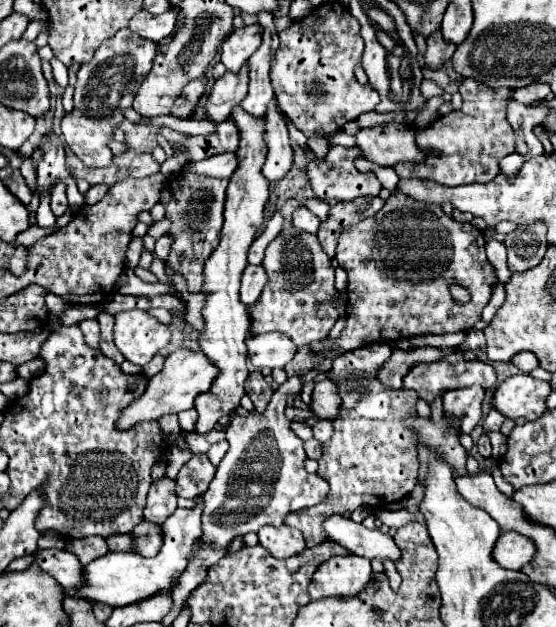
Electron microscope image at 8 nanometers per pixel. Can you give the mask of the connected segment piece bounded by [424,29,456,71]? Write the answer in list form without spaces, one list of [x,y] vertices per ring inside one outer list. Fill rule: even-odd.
[[[440,29],[434,31],[434,35],[428,35],[428,49],[424,53],[426,67],[432,69],[432,71],[440,69],[446,61],[452,59],[454,51],[456,51],[456,45],[454,43],[446,43],[446,39],[442,39]]]

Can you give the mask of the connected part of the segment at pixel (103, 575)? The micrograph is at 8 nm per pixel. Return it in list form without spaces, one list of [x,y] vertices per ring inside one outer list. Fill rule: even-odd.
[[[196,499],[194,509],[178,507],[162,523],[162,531],[164,531],[166,539],[164,539],[164,545],[162,545],[162,549],[156,557],[144,559],[144,557],[130,555],[130,553],[108,553],[102,559],[96,559],[90,565],[86,565],[86,569],[84,569],[86,585],[78,591],[66,591],[66,595],[90,599],[90,601],[94,599],[94,601],[100,601],[100,603],[108,603],[112,607],[124,607],[124,605],[138,603],[140,599],[150,599],[150,595],[158,595],[158,593],[170,589],[174,585],[174,581],[186,569],[192,547],[194,547],[194,543],[198,541],[198,537],[202,533],[200,515],[202,515],[200,499]]]

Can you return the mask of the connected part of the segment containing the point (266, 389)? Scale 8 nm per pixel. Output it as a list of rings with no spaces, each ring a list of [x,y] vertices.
[[[252,371],[248,377],[248,395],[252,395],[252,403],[254,403],[256,411],[262,411],[274,395],[274,387],[270,383],[266,383],[266,379],[260,371]]]

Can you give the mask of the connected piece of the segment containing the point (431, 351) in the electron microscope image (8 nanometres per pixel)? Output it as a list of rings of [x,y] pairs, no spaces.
[[[418,347],[414,351],[392,351],[392,357],[386,361],[386,365],[380,369],[380,375],[378,379],[388,385],[388,387],[394,387],[394,389],[400,389],[402,387],[402,379],[406,377],[406,373],[418,365],[420,361],[436,361],[440,359],[442,355],[450,355],[450,351],[456,351],[456,349],[450,349],[450,347]]]

